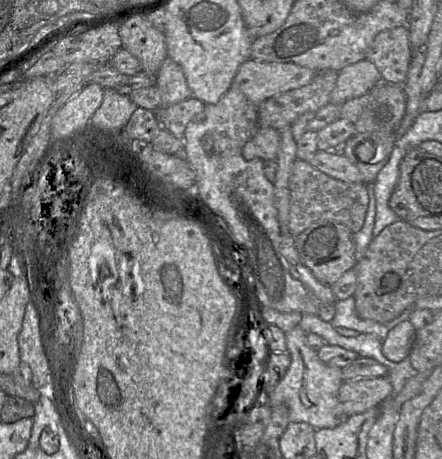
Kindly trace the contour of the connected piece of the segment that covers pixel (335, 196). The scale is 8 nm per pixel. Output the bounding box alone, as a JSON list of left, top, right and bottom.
[289,159,369,236]

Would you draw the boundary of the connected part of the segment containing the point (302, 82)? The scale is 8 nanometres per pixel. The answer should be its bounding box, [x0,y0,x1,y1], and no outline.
[232,58,317,107]

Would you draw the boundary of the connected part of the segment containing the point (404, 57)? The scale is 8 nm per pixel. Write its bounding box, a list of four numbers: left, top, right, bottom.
[365,26,412,85]

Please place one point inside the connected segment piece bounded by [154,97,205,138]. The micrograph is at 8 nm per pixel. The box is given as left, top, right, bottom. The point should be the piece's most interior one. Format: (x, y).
(174, 118)

